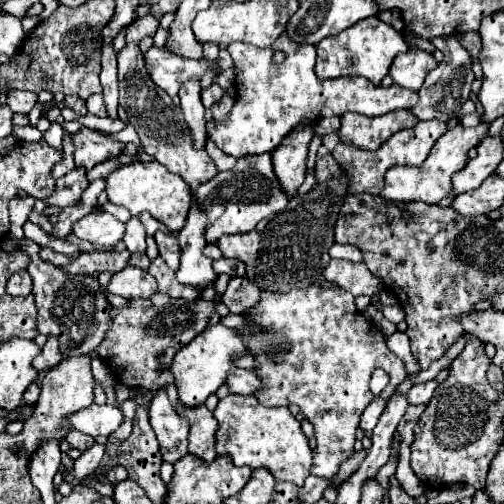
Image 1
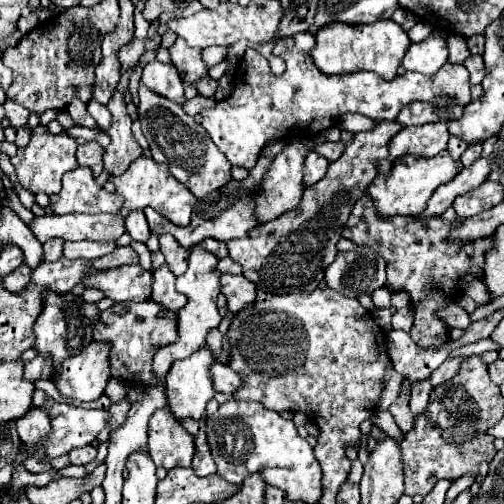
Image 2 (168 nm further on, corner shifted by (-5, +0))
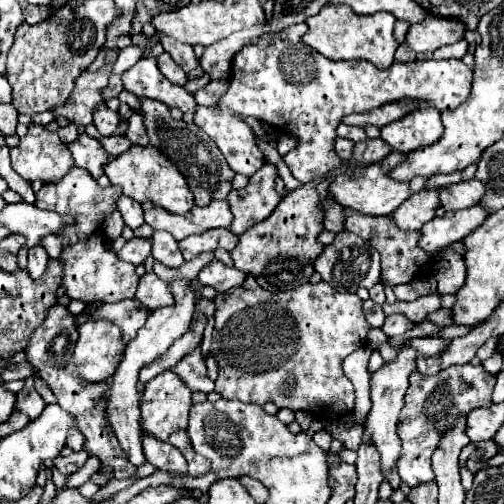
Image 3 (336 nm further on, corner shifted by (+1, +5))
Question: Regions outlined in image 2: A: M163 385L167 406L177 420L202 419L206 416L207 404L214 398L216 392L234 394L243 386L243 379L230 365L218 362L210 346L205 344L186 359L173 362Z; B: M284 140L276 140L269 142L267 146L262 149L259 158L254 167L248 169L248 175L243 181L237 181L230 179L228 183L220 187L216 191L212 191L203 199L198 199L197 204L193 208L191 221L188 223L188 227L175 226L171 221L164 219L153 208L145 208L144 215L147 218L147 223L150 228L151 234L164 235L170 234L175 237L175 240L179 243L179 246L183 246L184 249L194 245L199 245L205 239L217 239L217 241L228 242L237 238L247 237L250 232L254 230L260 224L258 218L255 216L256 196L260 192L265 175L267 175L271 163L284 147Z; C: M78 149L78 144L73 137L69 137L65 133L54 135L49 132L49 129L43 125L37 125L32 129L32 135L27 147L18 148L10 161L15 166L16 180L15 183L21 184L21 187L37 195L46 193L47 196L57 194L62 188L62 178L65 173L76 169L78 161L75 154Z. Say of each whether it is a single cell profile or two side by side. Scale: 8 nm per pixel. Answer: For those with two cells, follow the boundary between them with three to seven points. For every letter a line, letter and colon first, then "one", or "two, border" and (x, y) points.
A: two, border (216, 360), (210, 366), (210, 374), (216, 391)
B: one
C: one

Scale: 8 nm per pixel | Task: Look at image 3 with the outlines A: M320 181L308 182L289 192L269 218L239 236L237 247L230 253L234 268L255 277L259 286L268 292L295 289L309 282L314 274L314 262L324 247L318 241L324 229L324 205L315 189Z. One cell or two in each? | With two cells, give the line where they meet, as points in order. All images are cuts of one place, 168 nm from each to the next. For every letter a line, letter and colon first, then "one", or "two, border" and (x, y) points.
A: one

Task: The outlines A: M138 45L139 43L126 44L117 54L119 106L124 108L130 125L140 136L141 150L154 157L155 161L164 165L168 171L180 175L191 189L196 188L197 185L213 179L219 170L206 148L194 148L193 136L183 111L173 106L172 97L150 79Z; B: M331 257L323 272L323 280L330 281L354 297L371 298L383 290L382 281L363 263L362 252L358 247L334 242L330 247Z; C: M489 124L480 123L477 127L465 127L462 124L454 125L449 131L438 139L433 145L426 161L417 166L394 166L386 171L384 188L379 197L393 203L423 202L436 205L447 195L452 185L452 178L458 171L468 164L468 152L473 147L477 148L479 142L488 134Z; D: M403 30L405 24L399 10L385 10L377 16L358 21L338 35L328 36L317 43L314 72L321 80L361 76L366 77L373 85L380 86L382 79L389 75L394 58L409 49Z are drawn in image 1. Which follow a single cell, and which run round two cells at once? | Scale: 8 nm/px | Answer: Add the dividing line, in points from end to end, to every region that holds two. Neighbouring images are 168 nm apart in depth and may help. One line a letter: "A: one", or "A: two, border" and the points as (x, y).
A: one
B: two, border (331, 259), (348, 259), (362, 262)
C: one
D: two, border (377, 15), (384, 22), (401, 32)

